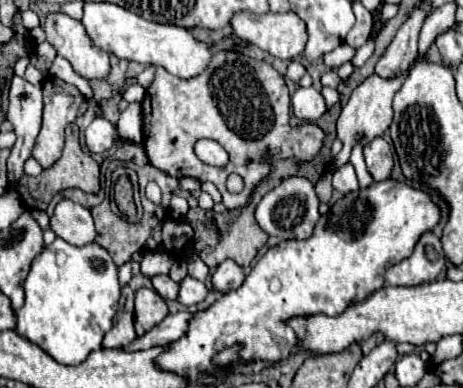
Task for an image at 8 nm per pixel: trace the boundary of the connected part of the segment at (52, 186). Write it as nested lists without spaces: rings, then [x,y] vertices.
[[[69,124],[67,130],[65,130],[65,148],[63,148],[63,154],[61,158],[49,168],[49,170],[43,170],[37,178],[31,178],[31,176],[23,176],[19,182],[17,182],[17,192],[21,196],[21,200],[33,210],[45,210],[47,204],[51,202],[51,198],[61,192],[61,190],[67,190],[67,188],[79,188],[83,192],[89,192],[89,194],[97,194],[99,192],[99,164],[81,150],[79,146],[79,128],[75,124]]]

